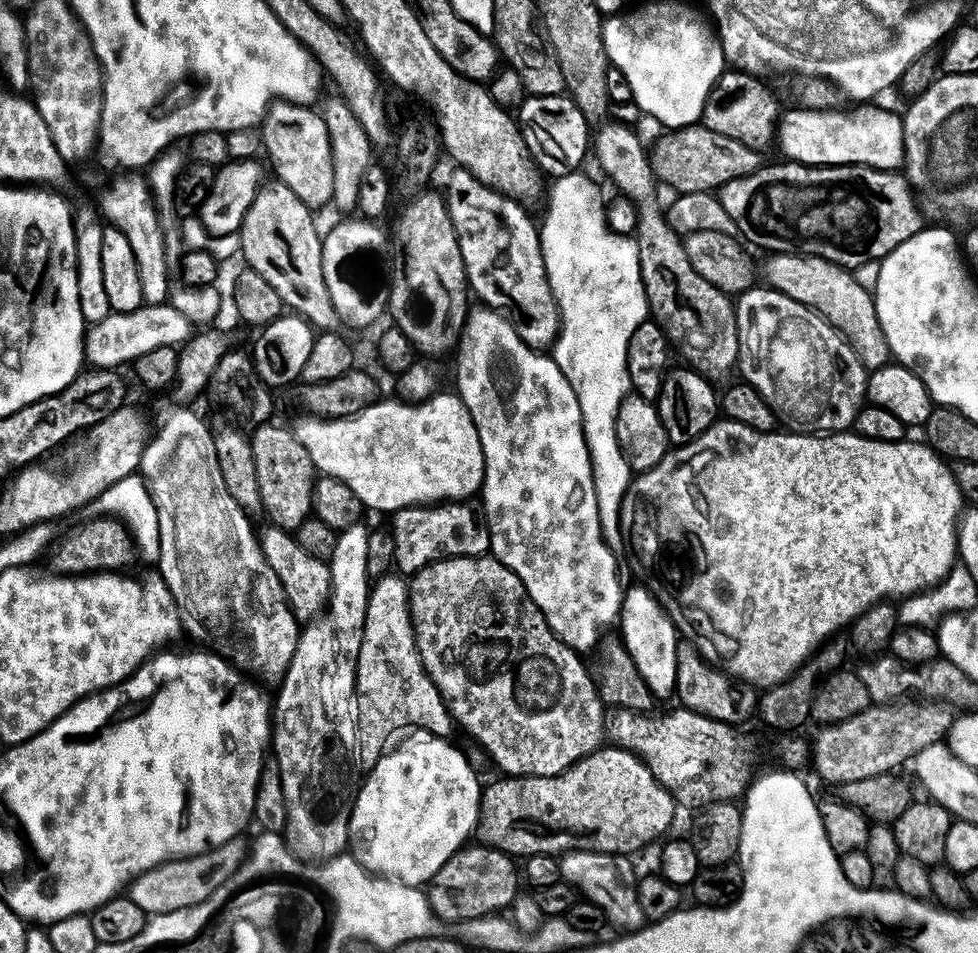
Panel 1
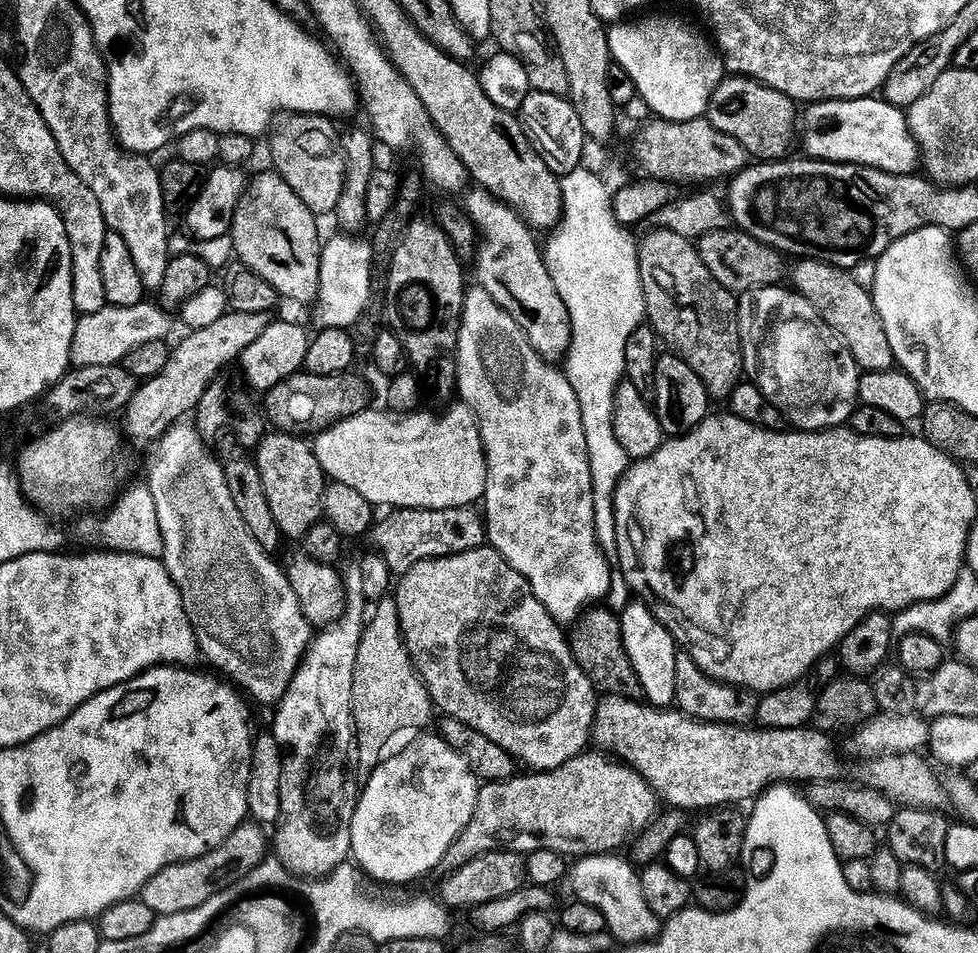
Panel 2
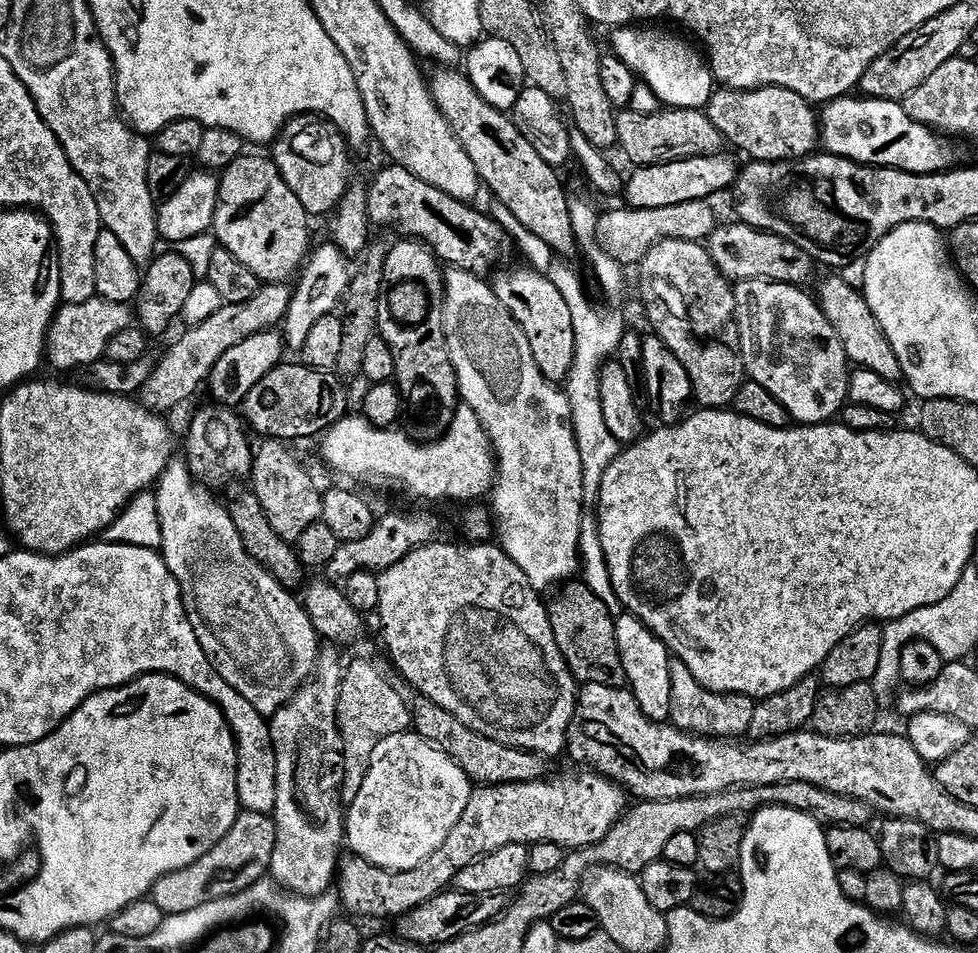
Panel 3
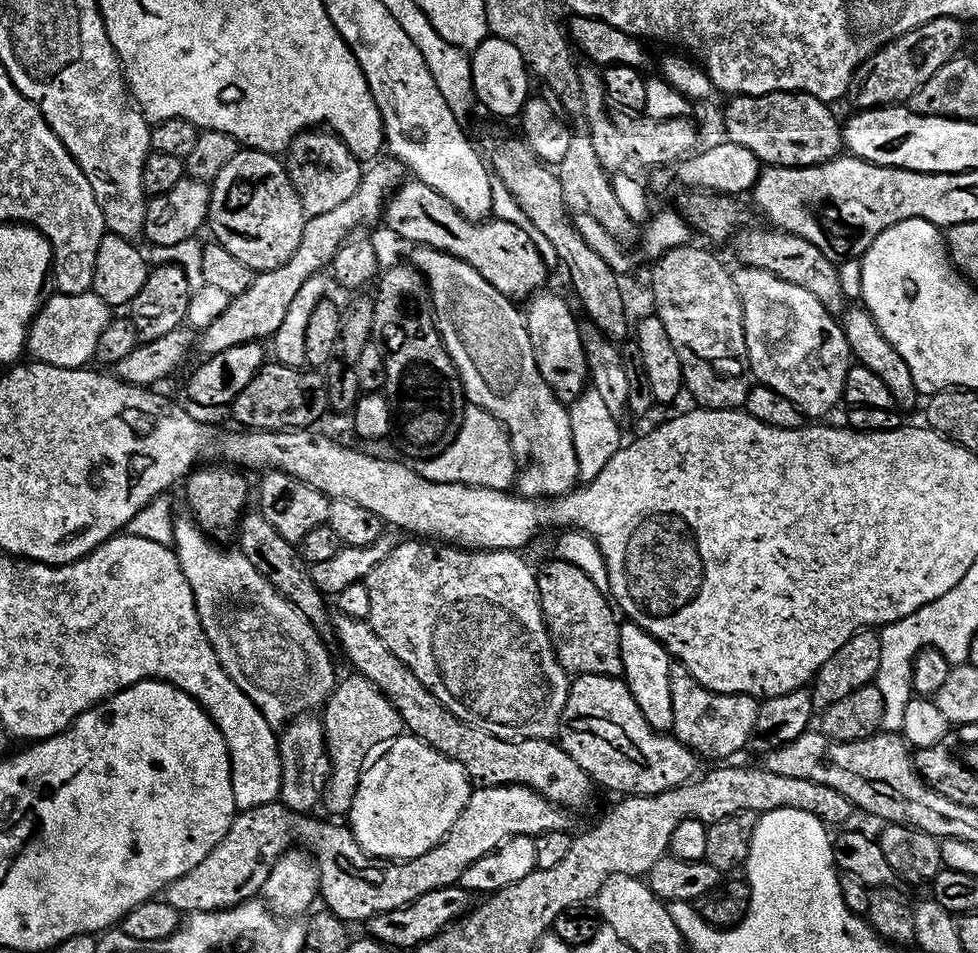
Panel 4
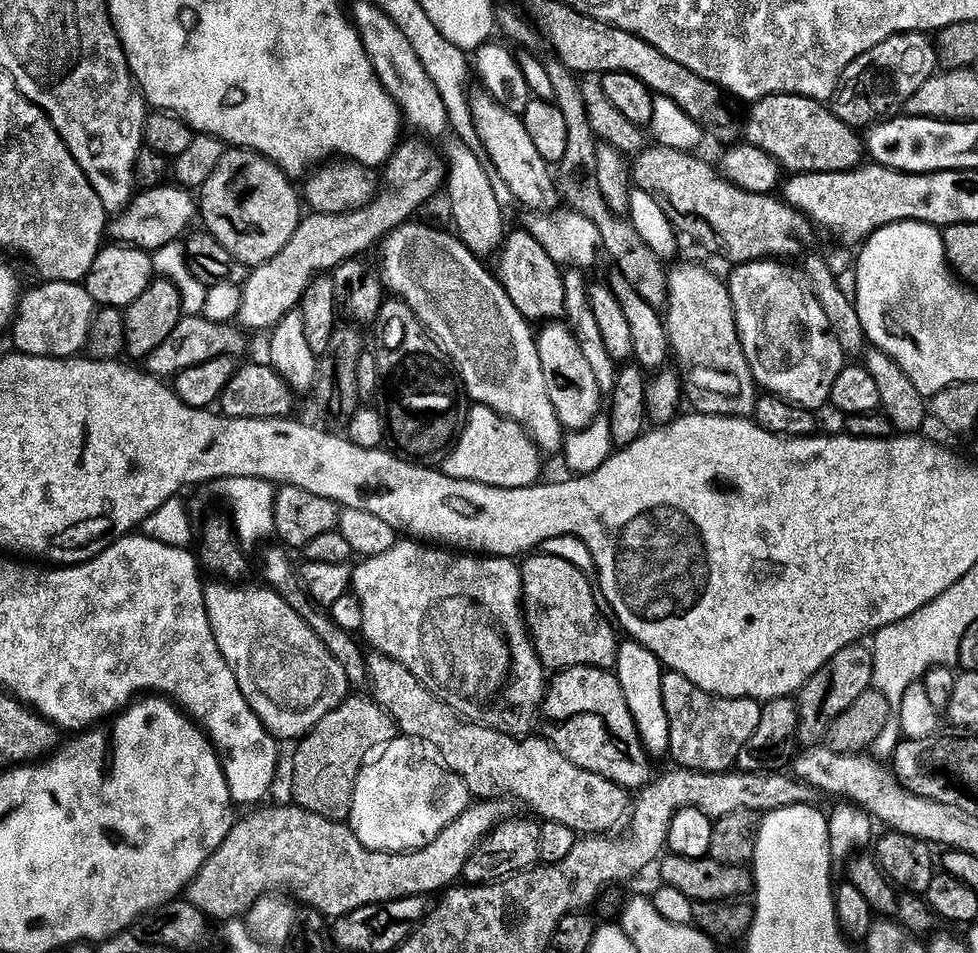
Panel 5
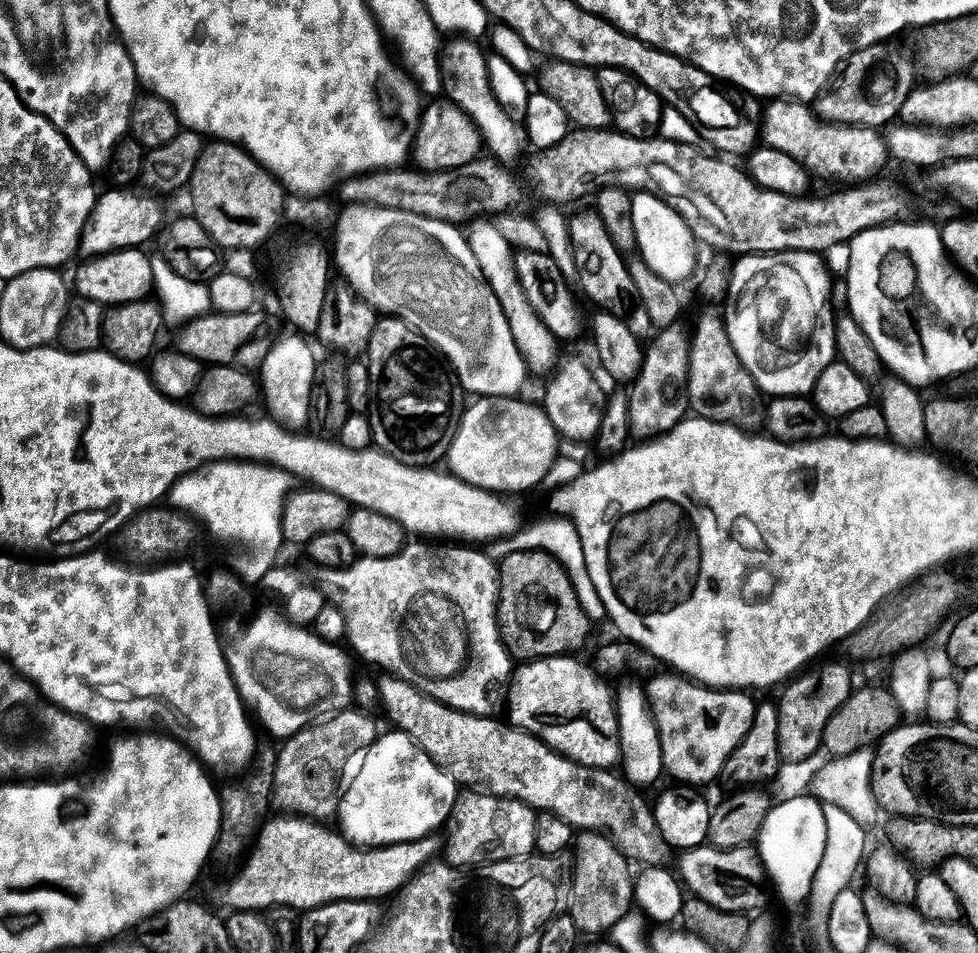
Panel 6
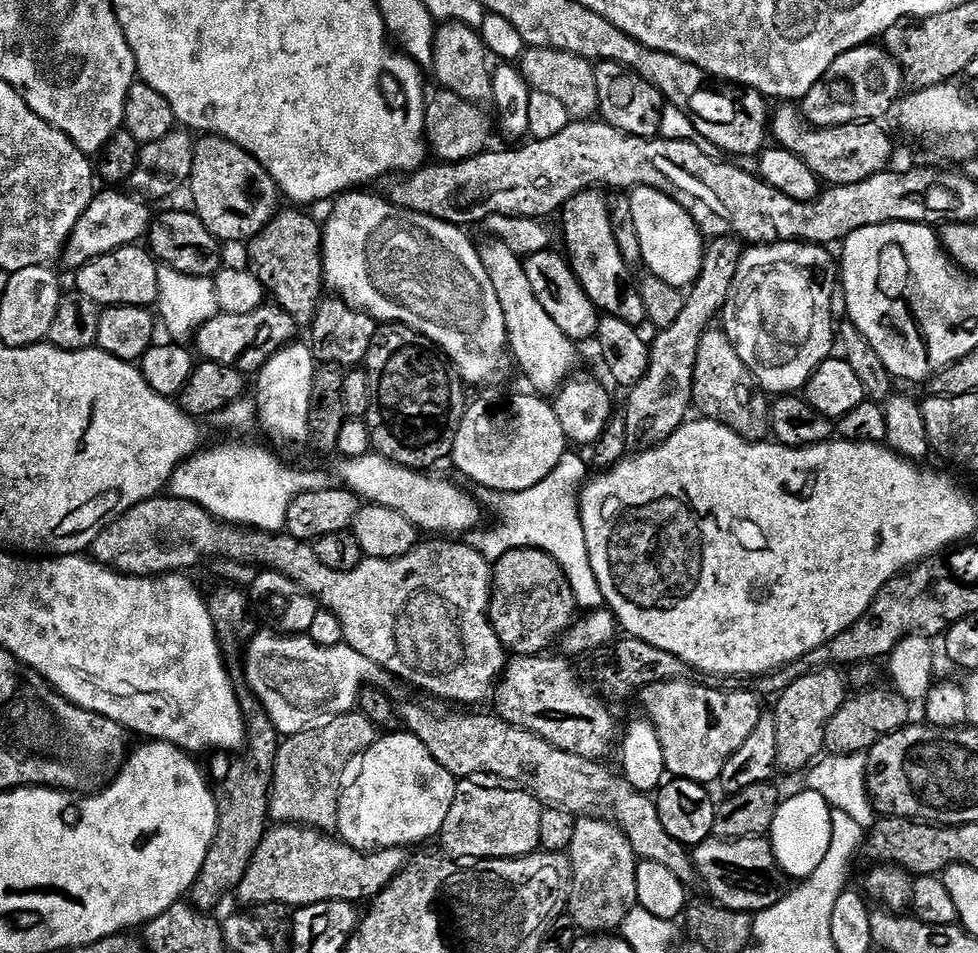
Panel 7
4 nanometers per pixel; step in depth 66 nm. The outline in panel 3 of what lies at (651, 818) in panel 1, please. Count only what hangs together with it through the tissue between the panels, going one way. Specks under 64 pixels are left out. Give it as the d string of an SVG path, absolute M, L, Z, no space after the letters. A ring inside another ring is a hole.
M587 770L588 772L580 772L577 776L560 776L557 780L553 778L541 778L534 782L526 782L525 784L494 784L491 786L484 786L479 789L473 795L472 800L468 803L468 809L464 812L464 816L458 822L458 826L449 836L446 841L435 854L432 855L431 860L427 864L421 864L419 868L414 870L406 870L405 872L388 872L384 868L374 866L370 861L363 860L361 856L352 854L341 863L338 869L338 888L340 884L340 890L338 889L339 897L342 899L343 907L349 908L353 912L351 915L356 916L400 916L400 918L407 917L409 912L413 912L416 908L421 908L426 902L430 902L436 896L440 896L443 892L449 891L456 883L456 875L462 870L466 870L471 864L475 864L476 861L481 860L483 856L489 856L494 854L498 850L502 850L506 846L514 846L515 844L553 844L554 846L562 846L566 850L579 850L581 848L589 848L602 842L615 826L621 820L621 817L628 812L630 808L630 796L627 791L621 785L617 784L616 781L608 779L606 776L601 776L599 772L595 770Z

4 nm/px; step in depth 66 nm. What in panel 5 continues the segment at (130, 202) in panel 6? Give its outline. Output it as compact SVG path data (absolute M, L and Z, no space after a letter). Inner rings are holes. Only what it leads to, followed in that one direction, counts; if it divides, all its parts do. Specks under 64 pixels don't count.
M161 186L141 191L132 197L123 214L117 215L110 224L110 236L113 241L124 246L140 248L153 254L167 244L181 239L180 236L195 221L198 216L198 200L189 189L179 186Z

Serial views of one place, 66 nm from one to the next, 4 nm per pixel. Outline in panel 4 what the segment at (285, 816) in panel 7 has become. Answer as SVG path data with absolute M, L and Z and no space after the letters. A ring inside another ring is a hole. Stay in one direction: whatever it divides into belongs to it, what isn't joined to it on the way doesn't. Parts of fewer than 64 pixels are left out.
M352 674L352 677L350 677L349 680L341 679L339 681L336 691L332 693L332 699L329 700L326 705L326 713L327 712L328 714L325 720L322 720L322 727L326 737L326 752L329 752L329 754L332 756L340 756L340 757L337 758L336 769L333 770L332 777L330 777L328 780L328 793L325 794L324 800L326 803L328 803L328 808L330 811L333 812L334 815L347 817L349 813L351 813L352 811L352 803L354 802L354 798L356 797L356 791L360 789L360 778L361 776L363 776L366 767L366 759L364 760L364 755L367 754L368 748L377 747L376 749L379 749L381 746L387 746L391 744L393 740L397 740L399 736L405 735L406 729L404 726L404 719L401 718L395 705L393 705L391 701L389 701L387 697L385 697L383 693L379 691L379 689L374 687L372 683L369 682L368 679L366 679L365 676L361 676L359 674Z

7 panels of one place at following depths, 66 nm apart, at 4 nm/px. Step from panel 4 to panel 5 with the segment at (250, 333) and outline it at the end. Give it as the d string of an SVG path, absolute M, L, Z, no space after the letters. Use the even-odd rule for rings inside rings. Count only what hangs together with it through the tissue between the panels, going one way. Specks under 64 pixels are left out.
M407 142L401 143L399 147L397 147L396 151L392 153L392 156L389 158L387 164L383 165L382 168L382 187L379 192L377 192L376 197L374 197L369 204L365 205L364 208L357 208L354 212L343 212L342 214L338 214L337 216L327 216L326 214L322 214L321 212L317 212L315 214L308 214L303 217L300 221L300 225L298 226L298 230L294 230L294 238L290 238L290 242L286 242L286 246L282 250L280 254L274 254L274 258L270 258L270 262L266 262L265 264L257 264L255 267L251 269L252 272L248 276L248 281L243 281L242 291L244 297L242 298L242 304L240 306L240 312L238 315L238 324L241 329L249 330L248 328L253 328L254 331L260 332L265 328L265 330L271 330L275 328L276 323L283 318L283 316L287 316L289 314L295 313L297 311L298 305L301 300L304 298L304 294L307 291L308 285L314 280L317 276L321 274L331 273L339 264L344 264L348 260L354 260L360 257L363 257L365 254L364 251L367 248L375 246L381 241L384 237L386 237L391 231L400 227L403 224L409 223L413 219L412 216L416 211L419 210L420 207L423 206L424 203L427 202L428 199L431 198L432 195L435 194L436 191L443 189L446 184L446 172L442 167L442 160L436 157L436 152L432 148L427 148L424 144L407 144Z

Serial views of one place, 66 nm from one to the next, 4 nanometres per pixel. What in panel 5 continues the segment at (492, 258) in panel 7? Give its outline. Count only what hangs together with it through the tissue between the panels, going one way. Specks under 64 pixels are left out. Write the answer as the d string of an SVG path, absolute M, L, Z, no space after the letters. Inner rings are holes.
M452 142L446 156L446 193L452 203L452 220L456 223L459 243L464 244L477 257L488 256L503 245L506 235L504 228L505 209L498 202L490 178L486 178L486 170L482 170L482 162L466 150L459 142ZM460 231L460 232L459 232Z

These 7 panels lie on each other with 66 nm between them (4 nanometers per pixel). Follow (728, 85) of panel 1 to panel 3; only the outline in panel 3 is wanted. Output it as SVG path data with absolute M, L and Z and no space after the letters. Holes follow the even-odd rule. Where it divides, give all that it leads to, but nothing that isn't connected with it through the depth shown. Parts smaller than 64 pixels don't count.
M753 88L751 90L716 90L708 103L706 115L724 135L729 145L745 152L753 161L783 164L807 160L819 149L821 117L809 101L794 90ZM813 108L813 109L812 109Z

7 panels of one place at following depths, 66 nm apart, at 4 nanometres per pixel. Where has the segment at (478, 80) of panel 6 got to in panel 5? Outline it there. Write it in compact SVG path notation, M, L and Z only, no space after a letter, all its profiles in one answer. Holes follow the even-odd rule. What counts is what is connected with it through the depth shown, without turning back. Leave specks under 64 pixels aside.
M482 88L473 89L469 93L469 100L478 136L486 148L486 152L490 154L495 169L505 179L506 184L510 186L510 192L514 194L517 203L520 206L527 206L525 209L531 213L553 213L557 211L562 204L559 187L554 186L550 166L542 158L542 154L535 149L534 142L531 141L530 134L526 131L523 119L512 111L508 111Z

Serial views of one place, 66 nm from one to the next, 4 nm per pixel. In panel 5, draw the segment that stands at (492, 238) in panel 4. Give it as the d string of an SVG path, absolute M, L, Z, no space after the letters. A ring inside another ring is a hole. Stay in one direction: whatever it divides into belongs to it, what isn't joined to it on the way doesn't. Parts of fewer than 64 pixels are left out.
M527 230L520 232L509 231L504 237L502 247L499 249L500 256L500 276L498 272L498 284L502 289L503 295L511 304L520 311L520 315L529 321L543 321L545 318L560 318L564 313L564 279L565 273L561 265L556 264L548 257L548 252Z

